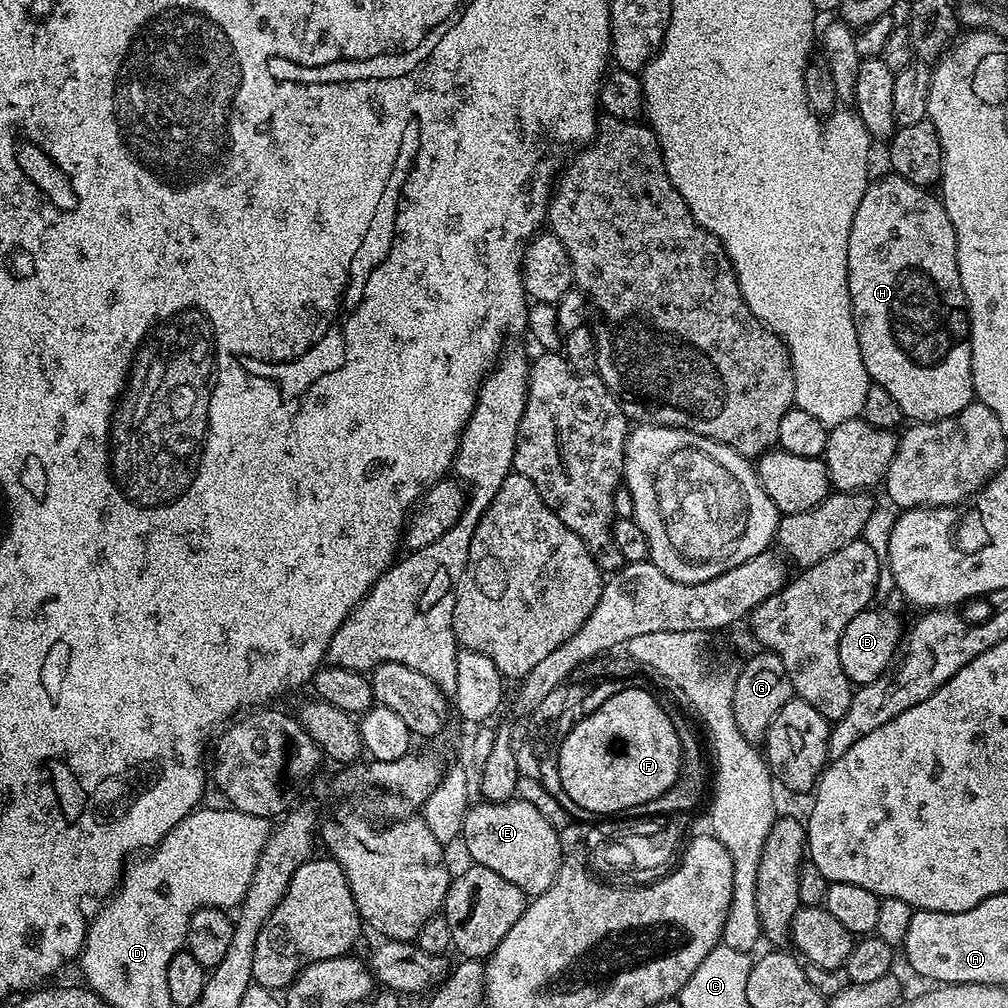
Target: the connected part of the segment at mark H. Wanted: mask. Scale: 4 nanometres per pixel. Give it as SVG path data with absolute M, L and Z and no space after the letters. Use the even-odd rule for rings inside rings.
M895 174L887 175L881 180L873 179L869 183L866 194L862 194L862 202L858 202L858 210L854 210L854 222L850 226L850 242L848 243L850 302L856 323L858 346L862 354L862 362L868 371L869 381L882 386L882 390L889 392L890 398L894 398L894 402L898 402L898 410L902 410L902 414L909 421L929 424L935 420L950 418L954 414L958 414L958 410L962 410L974 400L972 391L972 337L968 326L968 303L962 290L962 278L958 274L954 226L946 214L943 203L929 189L914 186L914 182L906 182L906 178Z

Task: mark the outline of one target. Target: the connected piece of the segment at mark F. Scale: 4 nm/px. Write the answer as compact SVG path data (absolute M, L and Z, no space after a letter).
M626 686L620 693L614 694L612 698L607 699L605 703L594 710L593 713L583 715L579 721L562 736L560 748L555 749L558 762L559 777L562 778L562 790L569 795L578 806L584 808L589 814L596 812L624 812L620 814L631 813L632 808L650 802L651 799L658 798L660 794L666 794L668 790L675 784L675 780L679 778L681 770L681 747L679 734L675 730L673 717L668 717L668 712L647 692L644 688L632 688Z

